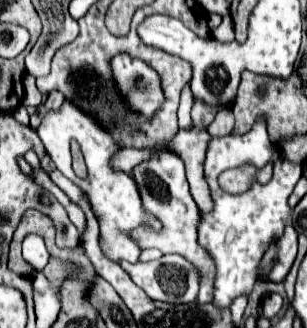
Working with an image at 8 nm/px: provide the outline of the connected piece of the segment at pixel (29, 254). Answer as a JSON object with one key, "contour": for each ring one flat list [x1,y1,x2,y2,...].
{"contour":[[27,236,23,240,23,258,35,268,35,270,43,270,43,266,47,264,47,258,49,258,49,252,45,248,45,242,41,236]]}

